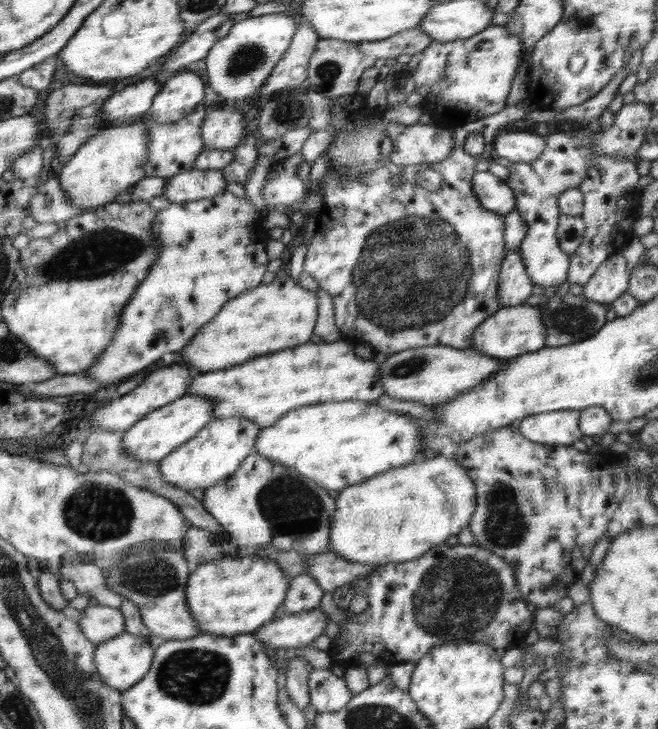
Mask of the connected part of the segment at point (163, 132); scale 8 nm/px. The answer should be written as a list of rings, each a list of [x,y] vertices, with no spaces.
[[[198,103],[192,114],[176,120],[170,124],[158,124],[157,122],[146,122],[148,127],[148,162],[144,164],[144,177],[170,177],[188,170],[192,170],[192,164],[196,156],[206,149],[200,128],[206,118],[206,106]]]

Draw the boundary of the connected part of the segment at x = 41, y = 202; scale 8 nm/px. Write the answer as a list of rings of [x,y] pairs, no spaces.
[[[46,179],[39,181],[36,194],[30,198],[28,215],[41,222],[62,222],[67,221],[72,216],[82,214],[82,209],[76,207],[76,203],[66,197],[60,179]]]

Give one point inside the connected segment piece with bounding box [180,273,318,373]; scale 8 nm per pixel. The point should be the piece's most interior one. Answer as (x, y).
(281, 315)

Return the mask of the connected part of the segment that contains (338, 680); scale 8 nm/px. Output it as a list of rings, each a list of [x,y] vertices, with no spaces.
[[[313,669],[308,676],[310,703],[319,713],[342,710],[352,700],[344,677],[337,677],[329,669]]]

